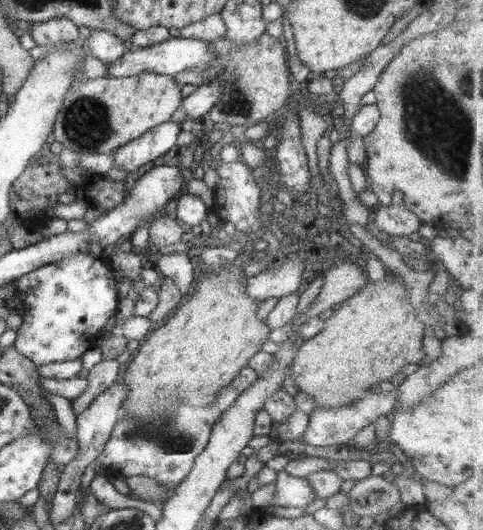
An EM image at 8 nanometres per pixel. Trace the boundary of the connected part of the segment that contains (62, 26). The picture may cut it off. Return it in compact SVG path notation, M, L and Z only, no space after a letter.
M67 16L54 17L36 24L32 23L28 33L39 46L51 46L57 42L73 42L81 35L79 26L69 20Z

